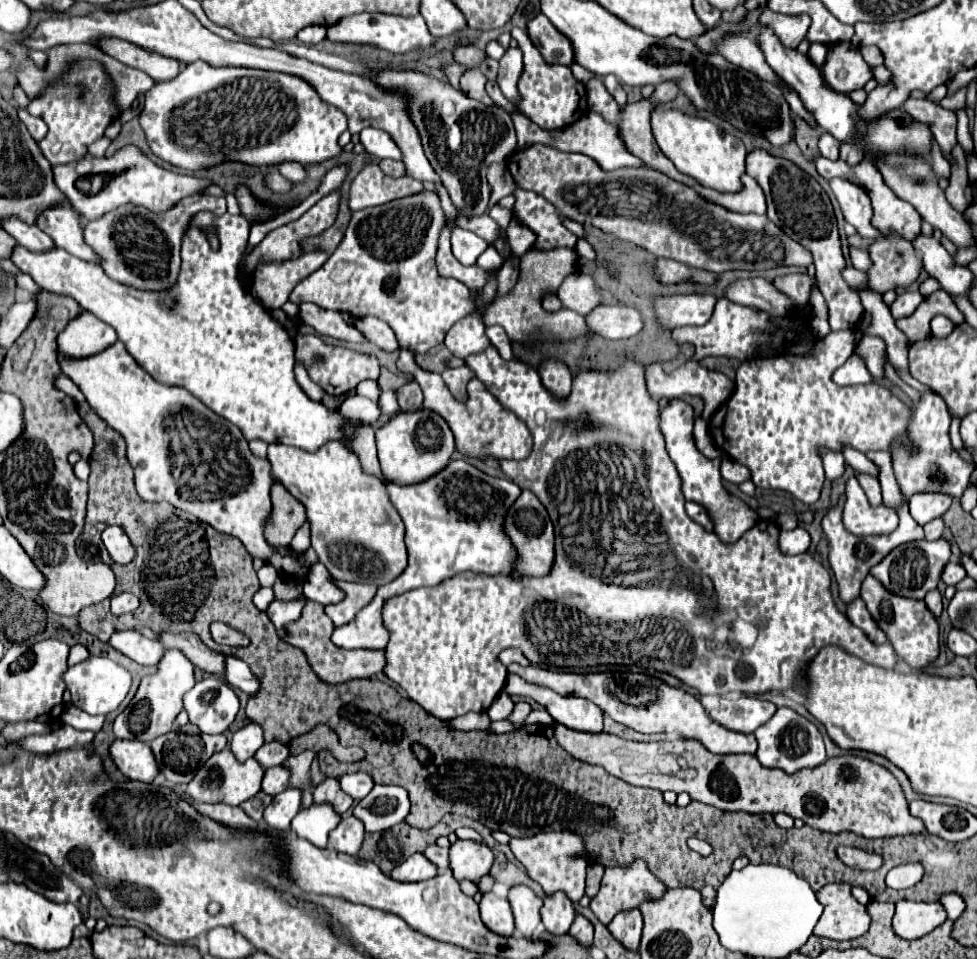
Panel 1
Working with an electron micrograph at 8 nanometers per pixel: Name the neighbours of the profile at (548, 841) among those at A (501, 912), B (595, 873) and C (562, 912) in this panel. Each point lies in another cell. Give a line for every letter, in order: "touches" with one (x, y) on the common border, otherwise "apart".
A: apart
B: touches (585, 878)
C: touches (563, 894)

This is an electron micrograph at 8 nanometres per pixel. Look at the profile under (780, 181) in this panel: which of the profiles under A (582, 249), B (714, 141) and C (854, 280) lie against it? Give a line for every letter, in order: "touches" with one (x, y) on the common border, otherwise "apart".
A: apart
B: touches (745, 162)
C: touches (846, 281)

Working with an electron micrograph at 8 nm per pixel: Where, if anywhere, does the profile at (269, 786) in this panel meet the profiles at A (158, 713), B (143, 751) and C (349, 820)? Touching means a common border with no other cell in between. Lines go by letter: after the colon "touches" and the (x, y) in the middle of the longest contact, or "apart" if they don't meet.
A: apart
B: apart
C: apart

